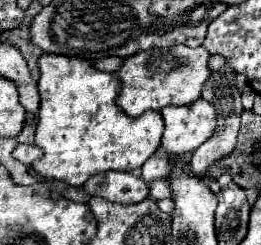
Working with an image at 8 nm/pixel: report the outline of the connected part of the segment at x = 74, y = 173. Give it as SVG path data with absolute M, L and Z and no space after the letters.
M43 53L39 57L39 121L35 131L35 145L43 149L43 159L31 165L41 177L81 187L91 175L103 171L133 171L139 169L157 149L163 135L163 117L159 111L147 111L145 117L129 117L119 109L115 99L121 93L121 81L113 73L99 71L91 61L65 55Z

